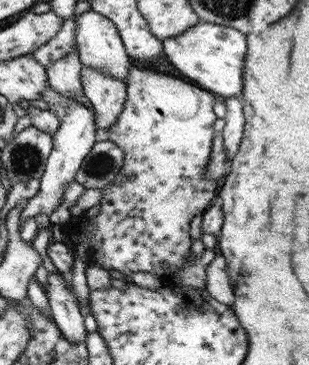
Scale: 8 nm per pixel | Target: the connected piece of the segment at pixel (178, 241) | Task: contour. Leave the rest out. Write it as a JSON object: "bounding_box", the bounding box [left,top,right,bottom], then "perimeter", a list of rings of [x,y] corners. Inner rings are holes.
{"bounding_box":[57,61,219,279],"perimeter":[[[131,61],[129,63],[129,67],[127,67],[127,77],[125,77],[125,101],[123,103],[123,107],[121,109],[121,113],[117,115],[117,119],[115,123],[109,127],[106,135],[103,137],[113,144],[120,147],[123,150],[123,164],[121,167],[117,178],[110,183],[109,186],[103,187],[101,189],[101,200],[97,203],[99,204],[99,213],[95,216],[88,218],[84,217],[82,225],[77,228],[72,229],[71,231],[66,231],[62,227],[57,227],[57,235],[64,237],[67,235],[76,234],[78,235],[78,240],[75,246],[79,242],[87,241],[88,248],[85,249],[87,261],[91,261],[91,263],[98,263],[103,269],[108,271],[108,269],[115,269],[115,271],[119,271],[128,277],[130,273],[134,271],[147,271],[154,276],[158,276],[163,279],[170,279],[168,276],[168,271],[165,271],[161,268],[161,263],[167,263],[167,265],[171,266],[175,271],[183,268],[183,266],[187,266],[187,263],[193,263],[199,257],[193,257],[193,254],[190,251],[191,241],[188,239],[188,230],[189,230],[189,220],[193,218],[193,216],[197,214],[202,214],[208,207],[209,204],[215,202],[214,196],[216,195],[216,191],[219,189],[219,182],[215,180],[209,179],[209,177],[205,177],[206,174],[206,162],[209,160],[209,154],[211,154],[211,142],[213,139],[213,122],[215,121],[215,115],[213,114],[213,99],[212,94],[209,92],[191,84],[189,81],[185,82],[175,76],[171,76],[169,74],[155,71],[147,65],[141,65],[140,63]]]}

